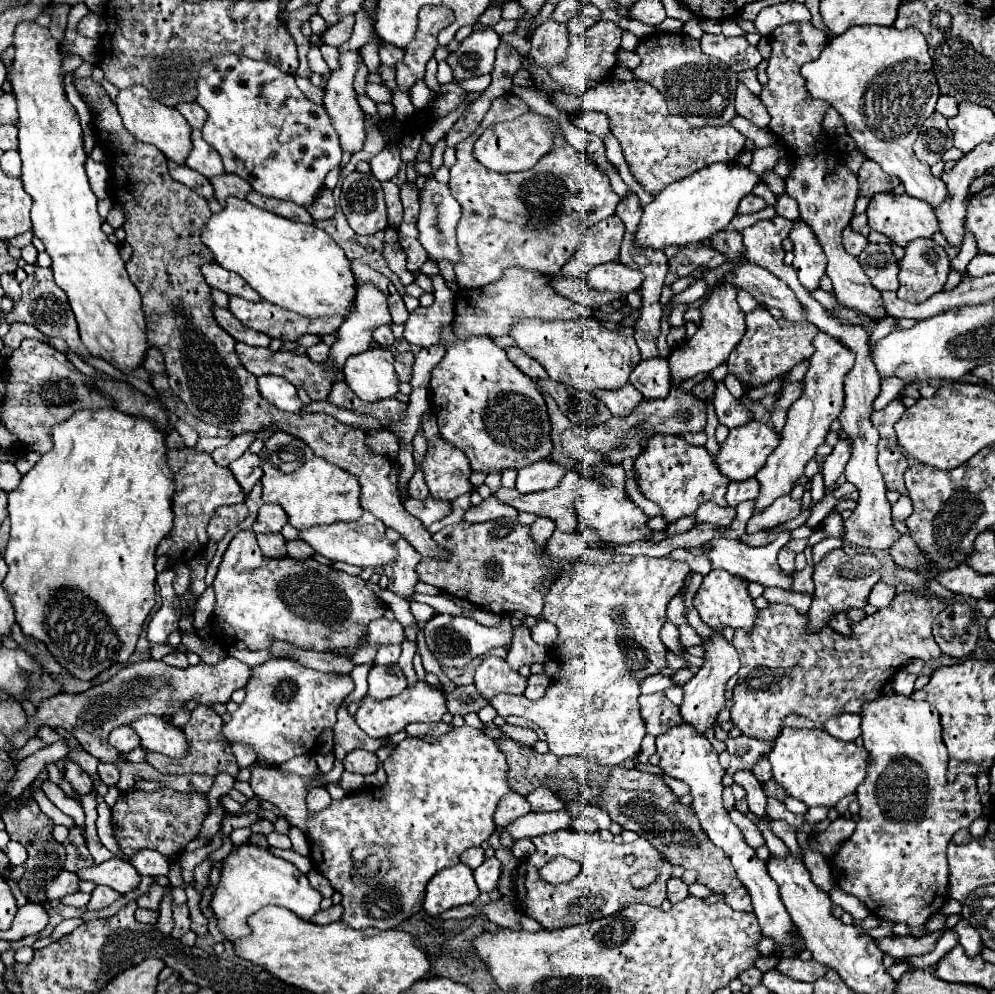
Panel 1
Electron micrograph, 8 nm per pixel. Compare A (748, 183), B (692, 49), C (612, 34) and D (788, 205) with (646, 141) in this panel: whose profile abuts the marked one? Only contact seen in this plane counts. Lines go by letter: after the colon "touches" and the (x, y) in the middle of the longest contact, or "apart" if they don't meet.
A: touches (692, 173)
B: touches (676, 114)
C: touches (603, 78)
D: apart

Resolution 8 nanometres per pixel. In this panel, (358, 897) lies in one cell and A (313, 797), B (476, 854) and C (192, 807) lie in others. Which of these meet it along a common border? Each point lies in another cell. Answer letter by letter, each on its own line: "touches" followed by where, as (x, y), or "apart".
A: touches (317, 811)
B: touches (467, 849)
C: apart

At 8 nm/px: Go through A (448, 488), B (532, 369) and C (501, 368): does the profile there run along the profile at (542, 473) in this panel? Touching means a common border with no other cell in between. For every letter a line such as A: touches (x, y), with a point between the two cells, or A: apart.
A: apart
B: apart
C: touches (533, 463)

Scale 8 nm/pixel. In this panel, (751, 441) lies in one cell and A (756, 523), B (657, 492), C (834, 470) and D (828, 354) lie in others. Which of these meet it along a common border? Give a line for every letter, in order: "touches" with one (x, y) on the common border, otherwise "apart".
A: apart
B: touches (720, 472)
C: apart
D: touches (768, 456)

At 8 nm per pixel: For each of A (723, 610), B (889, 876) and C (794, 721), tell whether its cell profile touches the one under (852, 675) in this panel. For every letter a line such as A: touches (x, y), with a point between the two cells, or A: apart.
A: touches (753, 625)
B: touches (868, 701)
C: touches (801, 716)

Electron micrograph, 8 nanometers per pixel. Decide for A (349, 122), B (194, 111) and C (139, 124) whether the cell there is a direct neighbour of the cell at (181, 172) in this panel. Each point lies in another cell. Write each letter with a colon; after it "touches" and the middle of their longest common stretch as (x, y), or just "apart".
A: apart
B: apart
C: touches (176, 163)

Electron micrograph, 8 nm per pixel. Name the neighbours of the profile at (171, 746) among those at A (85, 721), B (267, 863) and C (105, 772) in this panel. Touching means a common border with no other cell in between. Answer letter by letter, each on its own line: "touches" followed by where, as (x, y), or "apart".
A: touches (149, 714)
B: apart
C: apart

